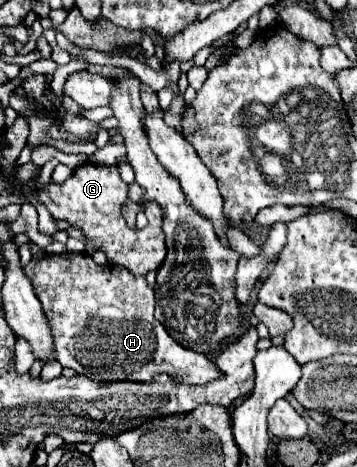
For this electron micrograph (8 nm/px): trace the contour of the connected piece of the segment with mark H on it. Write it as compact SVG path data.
M62 253L62 255L44 255L38 261L28 263L28 279L34 285L36 297L42 303L44 317L48 321L56 361L62 367L72 367L78 375L86 375L96 381L148 381L156 373L168 373L184 381L186 385L206 385L222 373L216 365L202 353L184 349L178 345L164 325L154 317L154 289L146 283L146 277L136 277L120 265L98 265L86 253Z

